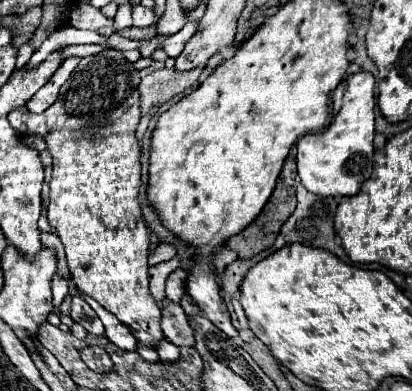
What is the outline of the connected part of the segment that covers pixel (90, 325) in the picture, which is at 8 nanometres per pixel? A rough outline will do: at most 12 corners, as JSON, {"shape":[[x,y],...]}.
{"shape":[[80,296],[72,298],[74,322],[88,334],[102,336],[104,326]]}

